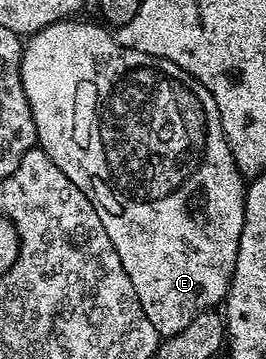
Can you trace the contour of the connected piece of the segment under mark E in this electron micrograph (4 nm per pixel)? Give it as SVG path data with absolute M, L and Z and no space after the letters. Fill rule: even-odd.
M71 18L61 20L52 26L40 29L39 32L35 32L33 36L25 41L22 49L22 85L24 86L24 94L30 103L32 118L36 122L37 147L41 148L44 154L48 154L48 158L52 158L52 162L56 162L56 166L60 166L60 170L64 170L64 174L68 178L68 182L72 182L72 186L76 186L90 199L96 214L100 214L100 222L104 222L104 230L108 230L108 238L112 238L112 246L116 246L116 254L120 254L124 274L128 274L128 282L132 282L132 286L136 290L136 298L140 298L140 306L144 306L144 314L148 314L148 322L152 322L152 326L157 330L159 337L165 338L184 330L184 326L188 326L188 322L192 322L192 318L196 318L202 311L217 309L225 301L226 290L230 287L230 279L234 274L236 254L240 246L240 230L244 230L244 202L246 201L248 184L241 170L236 166L234 150L226 141L224 126L220 122L220 110L216 106L216 98L212 98L210 91L196 78L192 78L192 74L188 74L183 68L176 66L176 62L168 62L164 58L156 58L152 54L144 54L140 50L126 48L118 41L117 35L109 27L103 26L101 23L98 24L85 24L82 18Z

